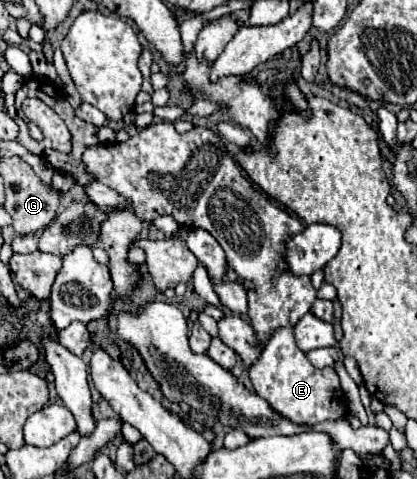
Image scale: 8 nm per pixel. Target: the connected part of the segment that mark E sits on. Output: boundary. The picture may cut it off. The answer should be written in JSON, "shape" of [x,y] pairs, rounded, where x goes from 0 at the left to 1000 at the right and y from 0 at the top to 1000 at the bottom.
{"shape":[[[667,685],[628,731],[624,747],[600,768],[600,793],[647,848],[710,885],[758,885],[777,877],[811,877],[830,868],[830,835],[801,768],[758,772],[734,739],[710,722],[700,685]]]}

